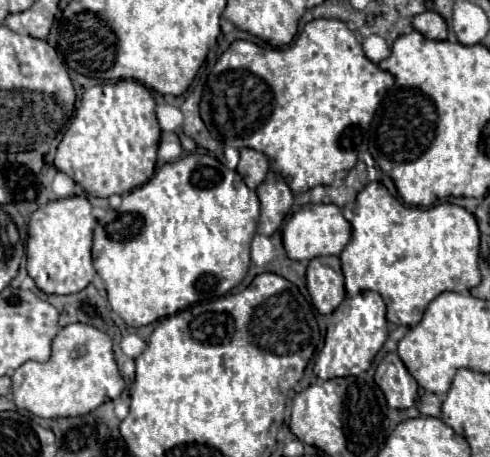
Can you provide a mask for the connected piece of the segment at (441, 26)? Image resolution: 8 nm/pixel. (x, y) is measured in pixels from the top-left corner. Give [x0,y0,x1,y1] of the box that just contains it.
[414,11,448,41]

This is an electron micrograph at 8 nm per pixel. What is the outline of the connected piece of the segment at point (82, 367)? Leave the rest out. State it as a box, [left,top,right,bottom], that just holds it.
[12,323,124,419]

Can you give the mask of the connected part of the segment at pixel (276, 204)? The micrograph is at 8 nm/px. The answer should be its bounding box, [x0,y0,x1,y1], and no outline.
[256,171,292,235]

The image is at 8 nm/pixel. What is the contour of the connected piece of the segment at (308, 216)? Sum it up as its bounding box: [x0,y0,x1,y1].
[282,203,352,261]

